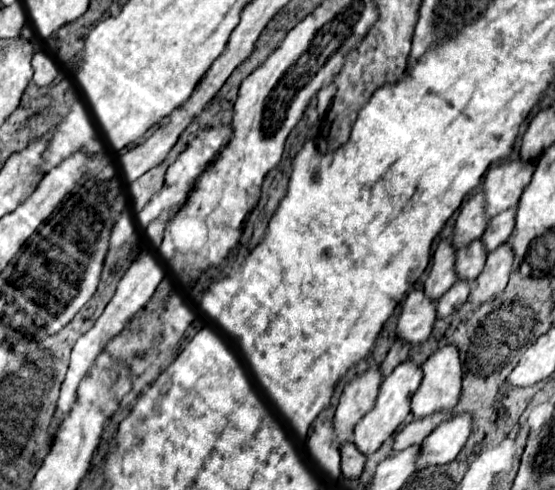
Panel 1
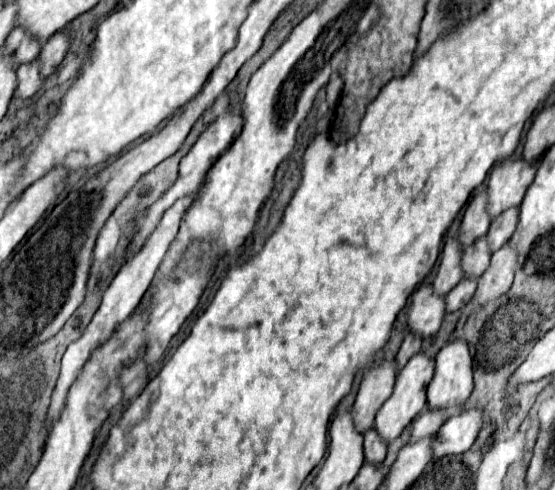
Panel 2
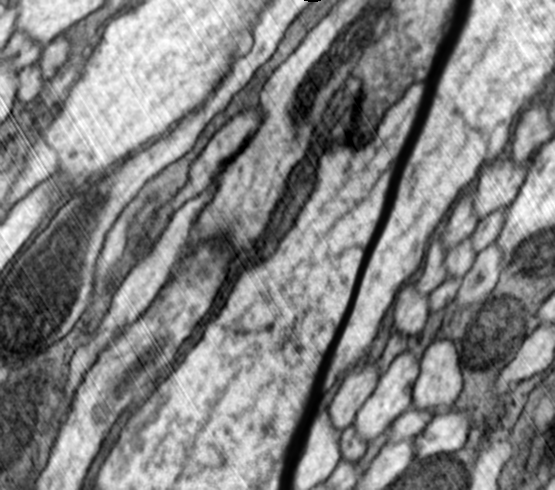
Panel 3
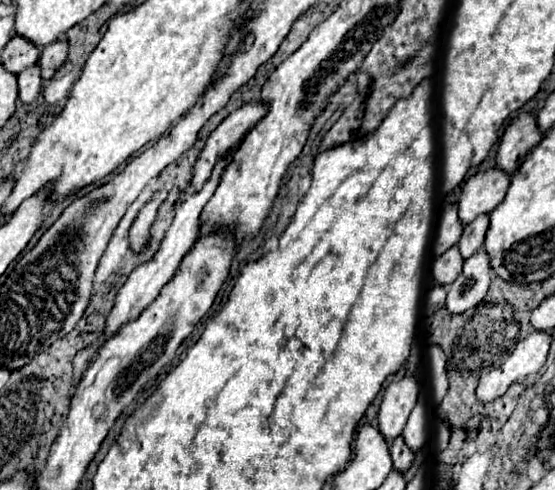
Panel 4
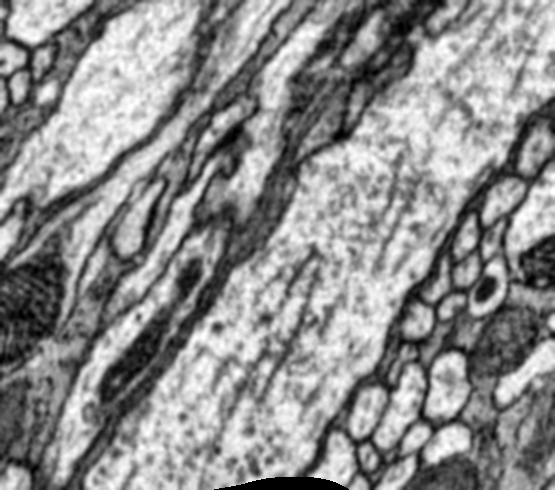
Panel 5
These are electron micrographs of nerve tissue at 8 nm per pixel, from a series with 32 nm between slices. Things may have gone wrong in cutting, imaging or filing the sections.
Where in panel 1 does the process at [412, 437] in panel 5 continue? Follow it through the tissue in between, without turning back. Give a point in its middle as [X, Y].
[415, 434]

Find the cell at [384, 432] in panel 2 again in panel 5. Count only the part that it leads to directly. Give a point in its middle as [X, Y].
[404, 409]

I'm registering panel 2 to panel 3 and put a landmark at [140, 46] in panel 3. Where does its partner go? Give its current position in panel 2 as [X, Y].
[132, 44]

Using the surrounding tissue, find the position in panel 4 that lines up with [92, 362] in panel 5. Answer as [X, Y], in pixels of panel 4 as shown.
[102, 362]

